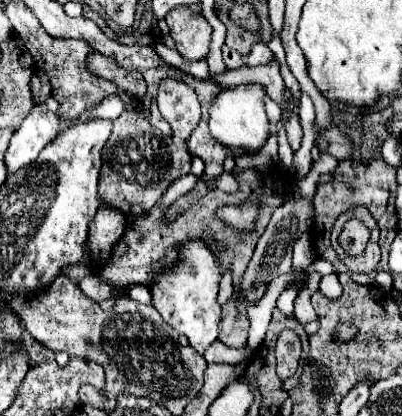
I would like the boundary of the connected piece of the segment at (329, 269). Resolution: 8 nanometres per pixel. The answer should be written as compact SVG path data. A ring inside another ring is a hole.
M316 260L316 262L312 262L312 264L308 266L302 279L308 279L313 272L320 272L322 276L326 276L326 274L332 274L332 272L334 272L334 266L332 266L328 260Z

